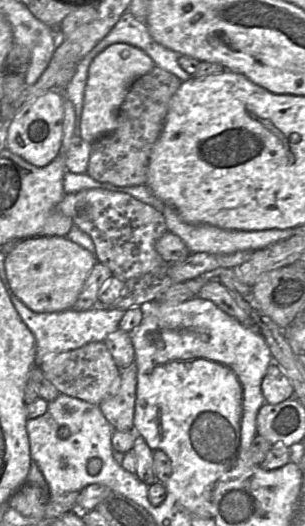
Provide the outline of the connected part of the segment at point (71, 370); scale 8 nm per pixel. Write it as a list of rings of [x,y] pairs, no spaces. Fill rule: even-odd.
[[[104,341],[91,342],[75,350],[50,355],[39,367],[60,393],[94,405],[99,405],[114,394],[119,386],[120,369]]]

